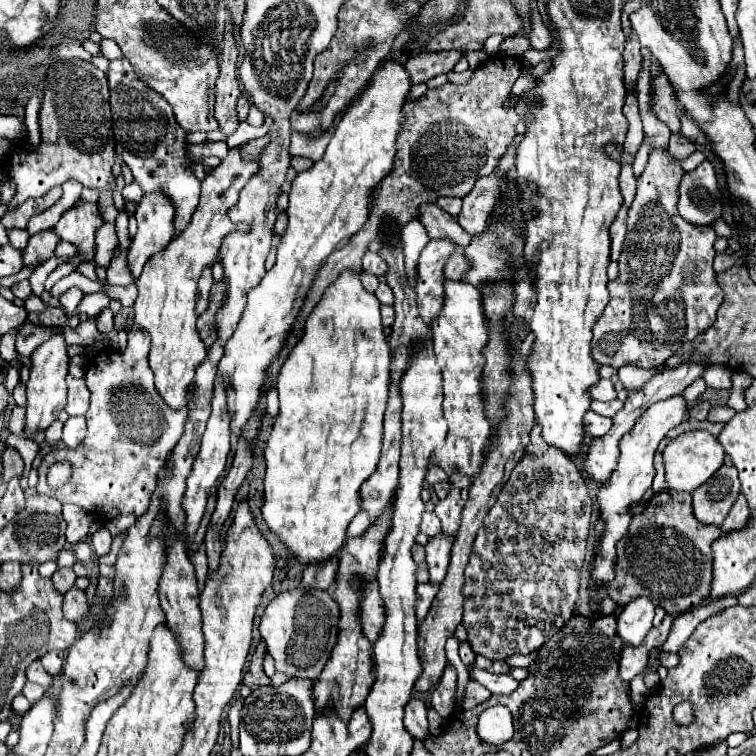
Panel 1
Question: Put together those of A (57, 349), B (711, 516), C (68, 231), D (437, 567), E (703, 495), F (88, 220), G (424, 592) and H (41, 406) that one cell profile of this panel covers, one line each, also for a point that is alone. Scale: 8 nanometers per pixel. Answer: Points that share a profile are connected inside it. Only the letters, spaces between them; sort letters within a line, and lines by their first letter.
A H
B E
C F
D
G

